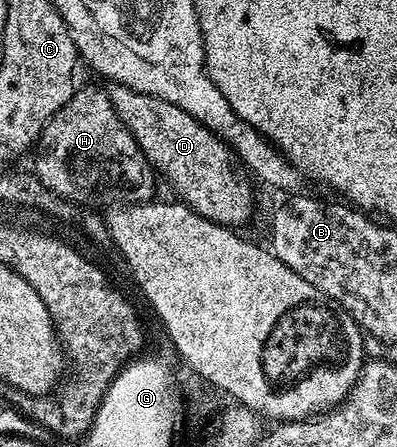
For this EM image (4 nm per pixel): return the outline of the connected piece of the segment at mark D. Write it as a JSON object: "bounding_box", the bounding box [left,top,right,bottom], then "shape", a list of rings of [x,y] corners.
{"bounding_box":[106,82,254,229],"shape":[[[113,82],[107,85],[106,91],[117,116],[136,138],[151,165],[166,176],[177,197],[202,217],[241,229],[241,224],[254,214],[254,192],[251,184],[234,168],[234,156],[226,144],[172,102]]]}

